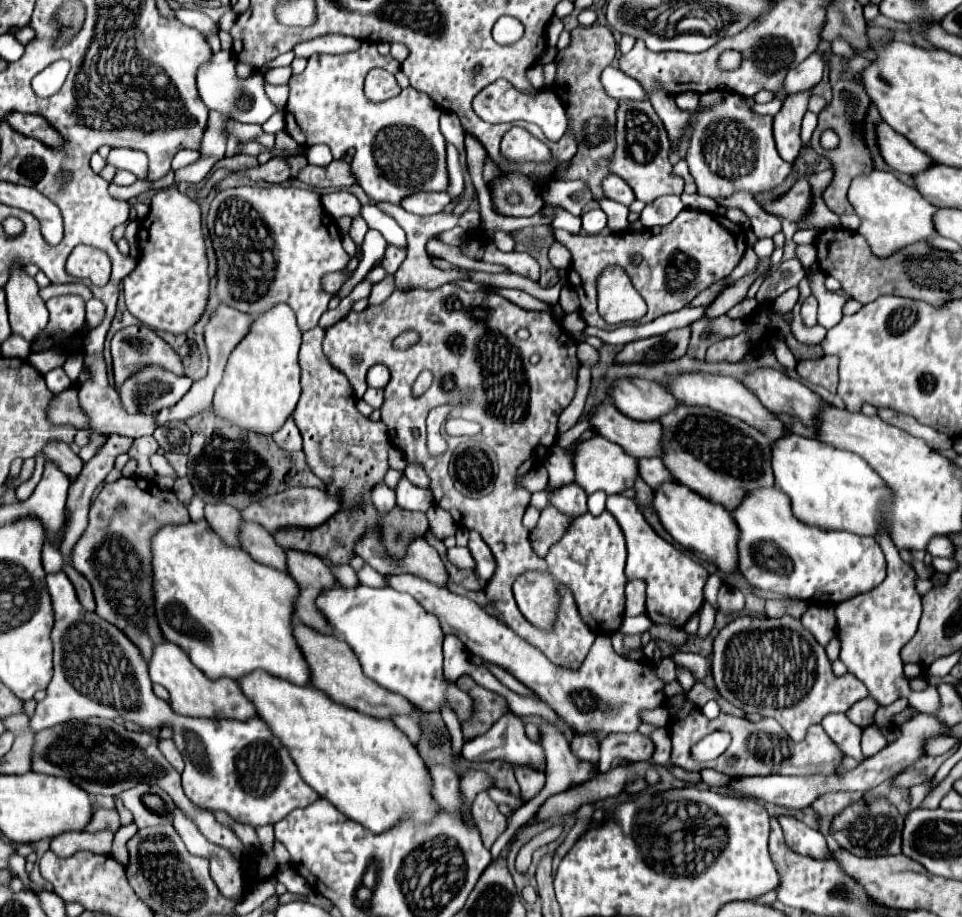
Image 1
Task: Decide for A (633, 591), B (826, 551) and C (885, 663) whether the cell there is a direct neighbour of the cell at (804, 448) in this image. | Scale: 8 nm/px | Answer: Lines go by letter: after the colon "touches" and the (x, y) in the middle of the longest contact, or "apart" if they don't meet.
A: apart
B: touches (816, 526)
C: touches (880, 530)

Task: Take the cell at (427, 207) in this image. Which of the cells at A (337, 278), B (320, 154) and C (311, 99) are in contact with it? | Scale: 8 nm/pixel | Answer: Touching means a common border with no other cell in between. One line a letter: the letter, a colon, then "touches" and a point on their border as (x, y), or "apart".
A: apart
B: apart
C: touches (420, 191)

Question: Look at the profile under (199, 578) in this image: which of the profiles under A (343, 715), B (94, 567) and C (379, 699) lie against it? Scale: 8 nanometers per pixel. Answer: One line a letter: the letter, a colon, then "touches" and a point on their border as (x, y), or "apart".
A: touches (273, 675)
B: touches (151, 574)
C: touches (300, 651)

